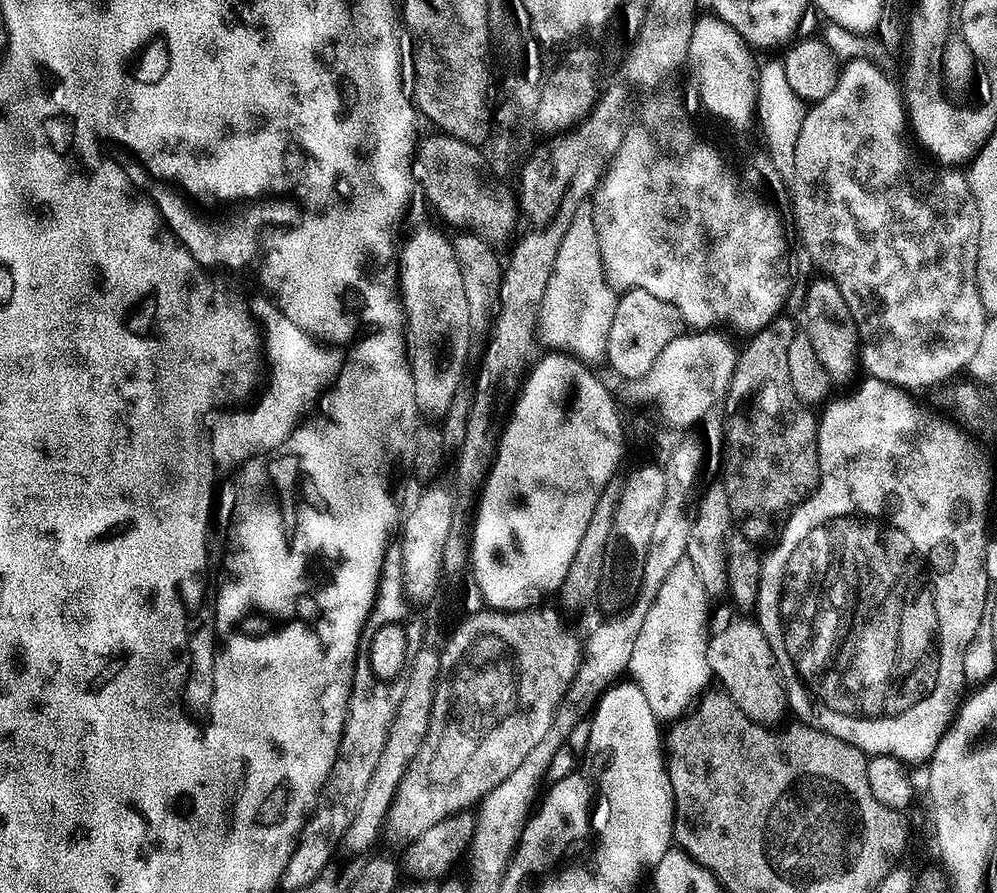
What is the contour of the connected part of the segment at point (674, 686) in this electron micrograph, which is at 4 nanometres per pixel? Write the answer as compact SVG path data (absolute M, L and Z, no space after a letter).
M683 558L666 575L654 604L646 613L642 630L634 639L626 672L632 675L631 683L642 690L653 714L661 721L672 722L685 715L709 687L712 671L708 661L708 604L710 598L704 593L703 581L694 574L694 566Z

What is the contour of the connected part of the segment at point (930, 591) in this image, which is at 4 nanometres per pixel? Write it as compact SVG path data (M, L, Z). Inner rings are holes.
M863 509L848 510L848 512L820 512L820 520L812 520L812 528L800 528L798 542L790 552L786 560L780 560L780 584L772 584L772 592L760 592L758 601L758 623L764 629L766 642L770 642L772 656L776 659L776 667L780 678L784 682L784 690L788 693L788 706L793 716L799 723L809 724L826 734L834 734L834 738L842 738L842 742L850 742L858 750L862 750L869 757L892 756L892 748L936 748L944 729L956 719L956 713L962 703L961 696L948 696L948 688L940 688L940 664L945 659L946 653L940 650L940 608L936 608L936 568L932 568L932 560L928 560L926 549L918 545L917 536L908 536L905 528L899 528L897 524L889 524L886 514L876 512L864 512Z

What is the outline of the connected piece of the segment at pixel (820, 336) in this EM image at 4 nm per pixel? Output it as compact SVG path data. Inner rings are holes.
M818 276L818 279L809 284L802 298L798 326L809 339L810 346L813 347L814 354L817 355L818 362L822 364L833 387L840 388L848 385L856 374L856 368L858 372L860 364L859 336L850 308L833 280Z

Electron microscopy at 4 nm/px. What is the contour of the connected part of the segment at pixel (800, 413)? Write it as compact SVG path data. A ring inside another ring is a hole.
M785 318L770 321L762 330L747 337L748 345L739 349L736 369L731 382L726 386L726 400L732 413L723 421L724 477L722 483L735 523L740 523L739 535L756 538L772 524L775 516L783 517L800 501L811 496L819 482L818 442L816 427L818 416L809 405L803 404L794 394L786 370L786 346L794 335L794 324Z

